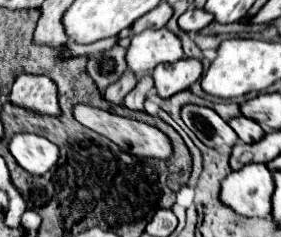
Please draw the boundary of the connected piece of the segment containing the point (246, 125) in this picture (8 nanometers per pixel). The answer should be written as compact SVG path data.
M244 115L230 119L228 125L236 131L236 135L238 135L244 143L254 143L254 141L260 141L260 139L264 137L262 127L260 127L256 121L252 121L252 119L244 117Z

